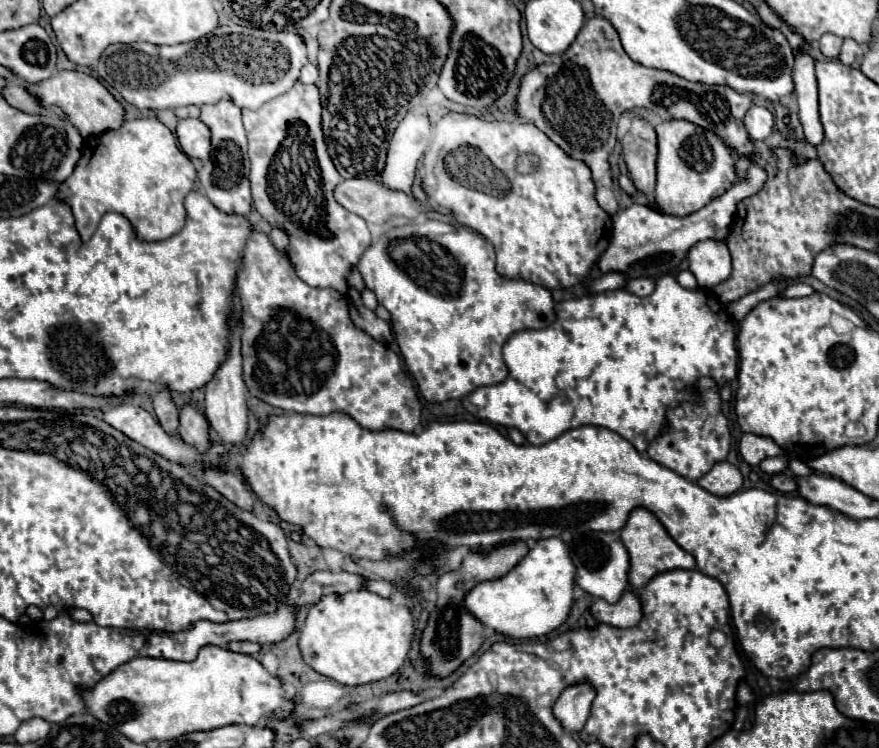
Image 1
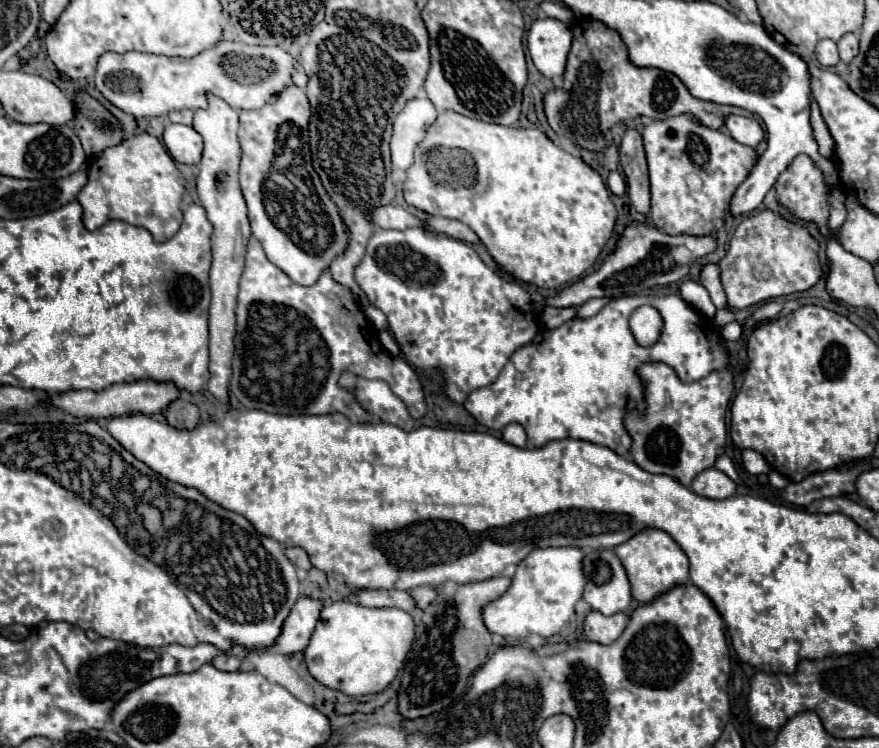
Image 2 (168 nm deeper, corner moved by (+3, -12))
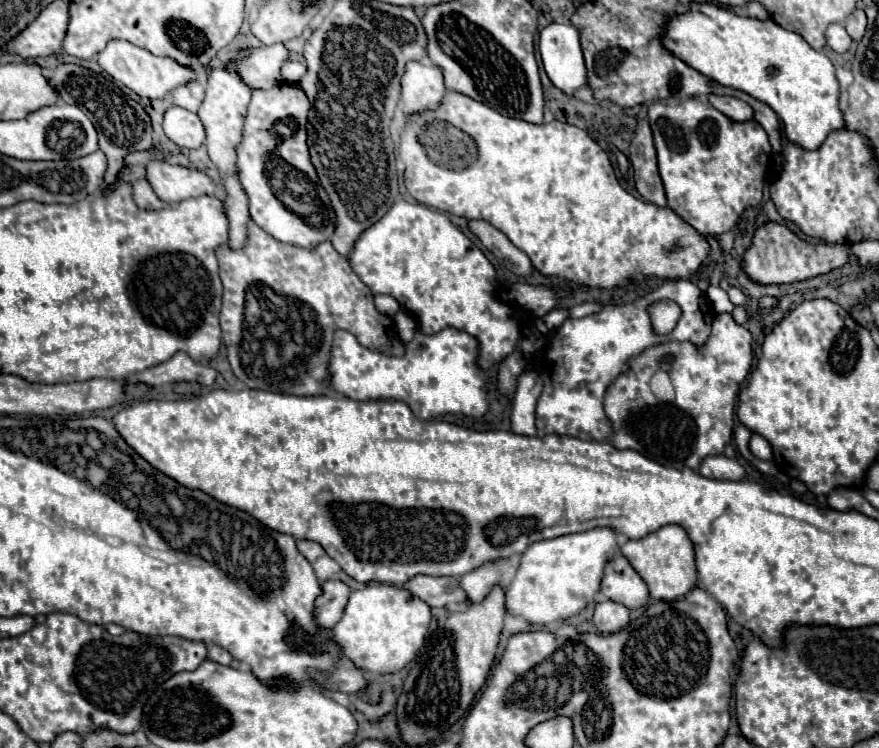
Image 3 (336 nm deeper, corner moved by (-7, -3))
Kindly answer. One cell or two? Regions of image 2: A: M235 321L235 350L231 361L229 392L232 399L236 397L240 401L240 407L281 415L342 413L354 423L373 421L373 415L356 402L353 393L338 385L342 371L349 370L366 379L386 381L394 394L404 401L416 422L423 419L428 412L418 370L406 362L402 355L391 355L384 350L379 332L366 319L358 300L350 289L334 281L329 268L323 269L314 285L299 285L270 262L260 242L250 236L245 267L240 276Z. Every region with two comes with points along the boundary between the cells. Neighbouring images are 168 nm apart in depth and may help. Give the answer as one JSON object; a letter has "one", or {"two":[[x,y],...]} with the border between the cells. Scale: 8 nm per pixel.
{"A":"one"}

